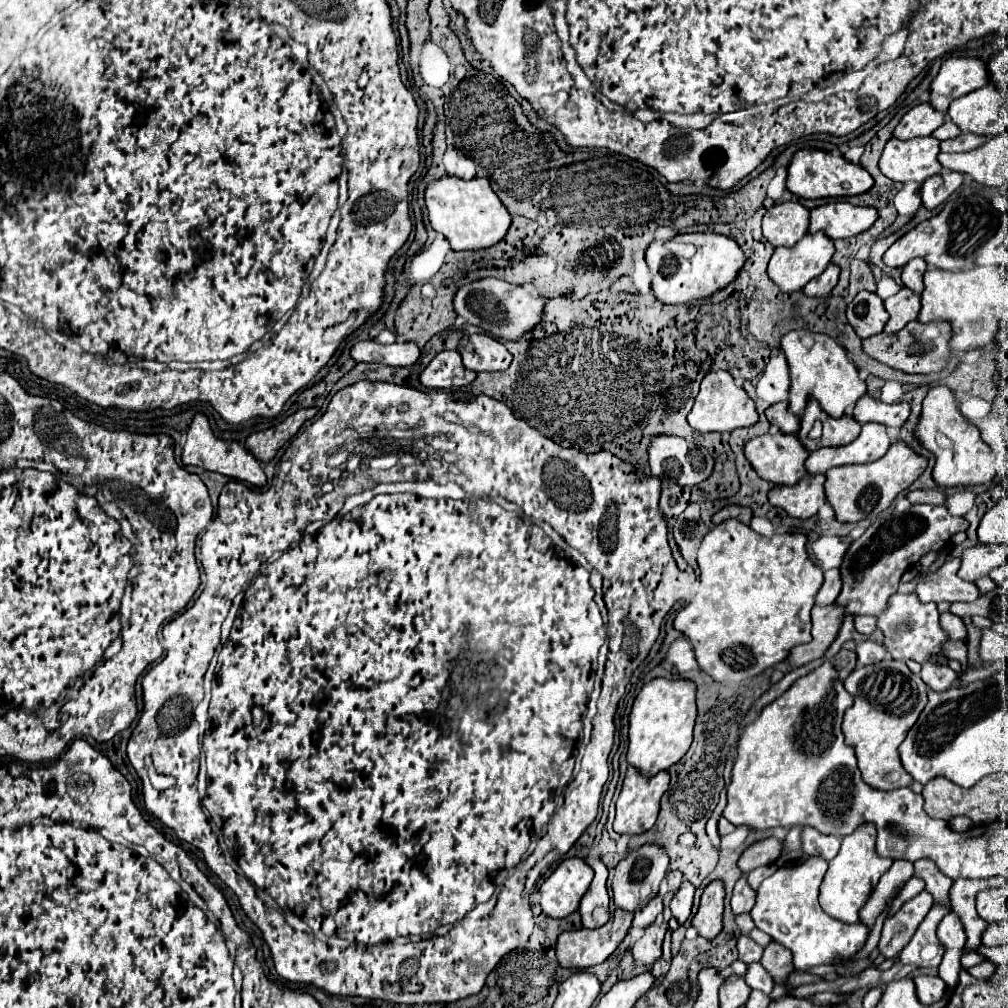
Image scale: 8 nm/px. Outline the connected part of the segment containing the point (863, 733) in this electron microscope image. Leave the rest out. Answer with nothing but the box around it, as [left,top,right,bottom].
[842,660,928,790]

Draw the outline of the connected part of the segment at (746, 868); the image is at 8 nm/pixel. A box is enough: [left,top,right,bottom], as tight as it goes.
[740,838,784,872]

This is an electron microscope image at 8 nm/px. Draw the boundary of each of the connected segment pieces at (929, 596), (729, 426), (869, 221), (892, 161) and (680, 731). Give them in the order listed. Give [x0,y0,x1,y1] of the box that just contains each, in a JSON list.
[[916,558,980,602],[688,370,758,432],[810,202,876,240],[880,136,942,182],[626,678,696,776]]

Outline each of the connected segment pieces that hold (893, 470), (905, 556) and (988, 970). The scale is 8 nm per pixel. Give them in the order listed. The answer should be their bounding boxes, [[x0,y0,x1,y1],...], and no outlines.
[[824,442,928,522],[836,504,968,614],[968,960,996,980]]

